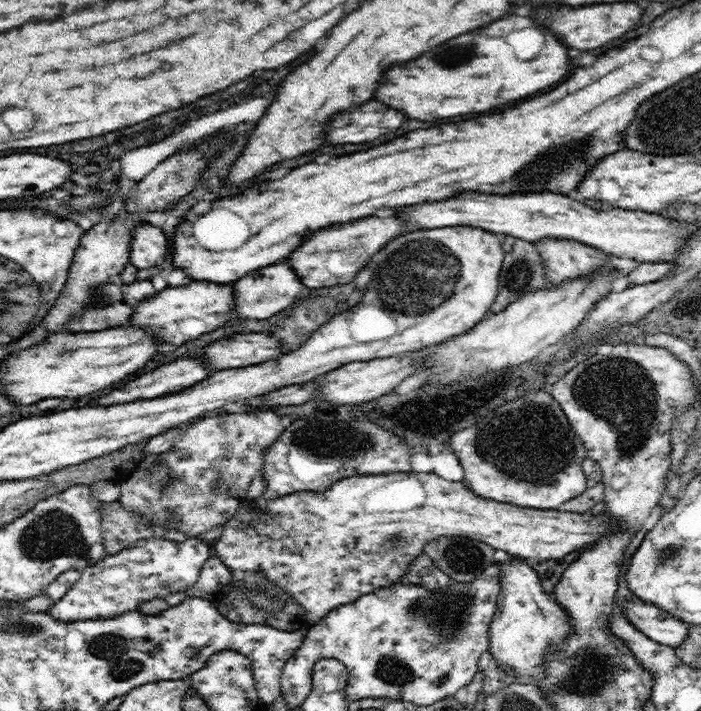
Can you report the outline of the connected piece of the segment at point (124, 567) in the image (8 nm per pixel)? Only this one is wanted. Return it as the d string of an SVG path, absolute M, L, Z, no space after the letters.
M160 535L142 539L118 554L107 554L94 566L86 566L80 580L48 611L56 620L64 622L114 618L128 610L138 610L142 600L165 599L167 594L194 586L208 558L210 548L198 537L188 537L183 542L162 539Z

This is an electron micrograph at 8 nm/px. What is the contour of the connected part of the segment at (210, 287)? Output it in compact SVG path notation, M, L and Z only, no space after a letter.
M190 282L188 286L180 288L166 288L160 294L154 294L156 298L148 298L140 302L134 310L134 318L130 316L124 326L134 324L142 326L150 334L154 334L160 342L168 344L184 344L188 340L200 338L206 332L212 332L220 326L224 326L228 320L232 320L234 314L234 290L232 284L216 284L216 282Z

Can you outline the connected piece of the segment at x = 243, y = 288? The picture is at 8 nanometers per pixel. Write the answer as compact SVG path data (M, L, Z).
M274 264L260 270L254 270L252 274L246 274L244 278L234 282L236 290L236 314L244 319L264 320L274 316L281 310L293 306L304 288L302 279L296 276L290 264Z

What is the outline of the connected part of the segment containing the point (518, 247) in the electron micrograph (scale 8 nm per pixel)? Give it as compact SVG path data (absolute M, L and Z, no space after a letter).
M503 236L504 258L498 278L497 296L490 306L492 313L498 313L524 296L529 290L552 288L544 276L544 261L532 242Z

